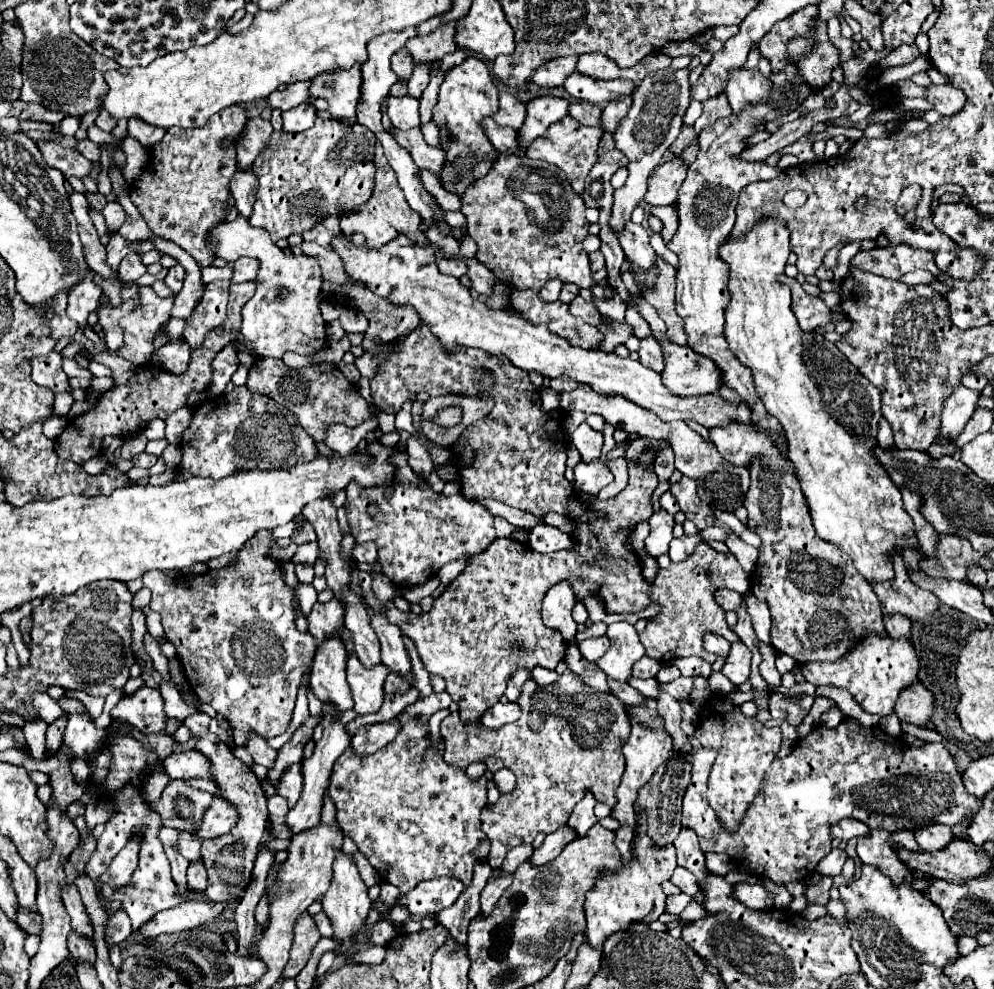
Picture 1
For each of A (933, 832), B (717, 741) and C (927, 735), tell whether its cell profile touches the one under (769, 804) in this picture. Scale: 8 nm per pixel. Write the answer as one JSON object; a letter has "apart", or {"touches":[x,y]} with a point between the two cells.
{"A":{"touches":[932,823]},"B":{"touches":[707,788]},"C":{"touches":[935,742]}}

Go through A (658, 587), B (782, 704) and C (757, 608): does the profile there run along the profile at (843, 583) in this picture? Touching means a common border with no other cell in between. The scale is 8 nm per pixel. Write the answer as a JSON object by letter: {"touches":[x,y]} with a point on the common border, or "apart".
{"A":{"touches":[750,582]},"B":"apart","C":{"touches":[768,610]}}

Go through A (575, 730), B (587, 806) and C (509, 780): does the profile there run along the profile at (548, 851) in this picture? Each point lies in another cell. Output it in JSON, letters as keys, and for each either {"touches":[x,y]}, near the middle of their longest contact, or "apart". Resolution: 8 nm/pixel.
{"A":{"touches":[556,829]},"B":{"touches":[572,830]},"C":"apart"}

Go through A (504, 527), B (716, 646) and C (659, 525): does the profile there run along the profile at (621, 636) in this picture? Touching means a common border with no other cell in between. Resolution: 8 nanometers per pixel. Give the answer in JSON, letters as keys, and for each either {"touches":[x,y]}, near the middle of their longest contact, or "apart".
{"A":"apart","B":"apart","C":"apart"}

